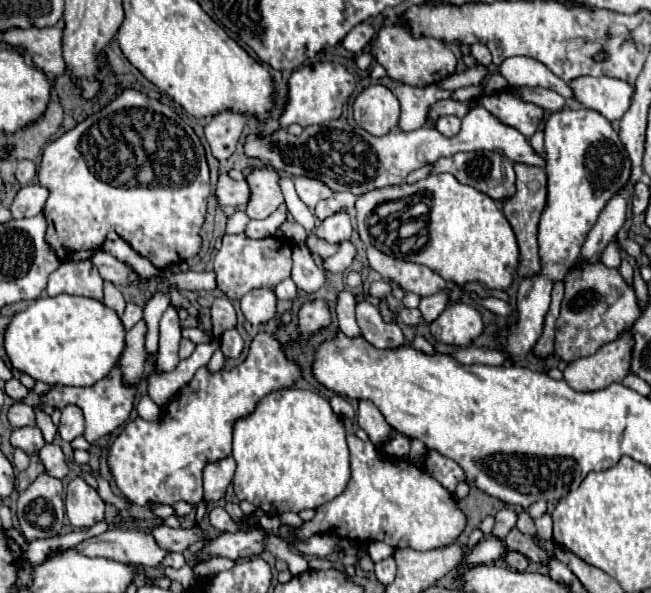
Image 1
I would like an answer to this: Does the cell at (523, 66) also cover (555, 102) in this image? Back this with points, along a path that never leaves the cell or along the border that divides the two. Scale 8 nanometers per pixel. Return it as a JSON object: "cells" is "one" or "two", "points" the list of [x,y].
{"cells":"two","points":[[514,89],[516,87],[529,87],[530,89],[541,87],[542,89],[549,89],[559,93],[564,99],[567,99],[569,104]]}

